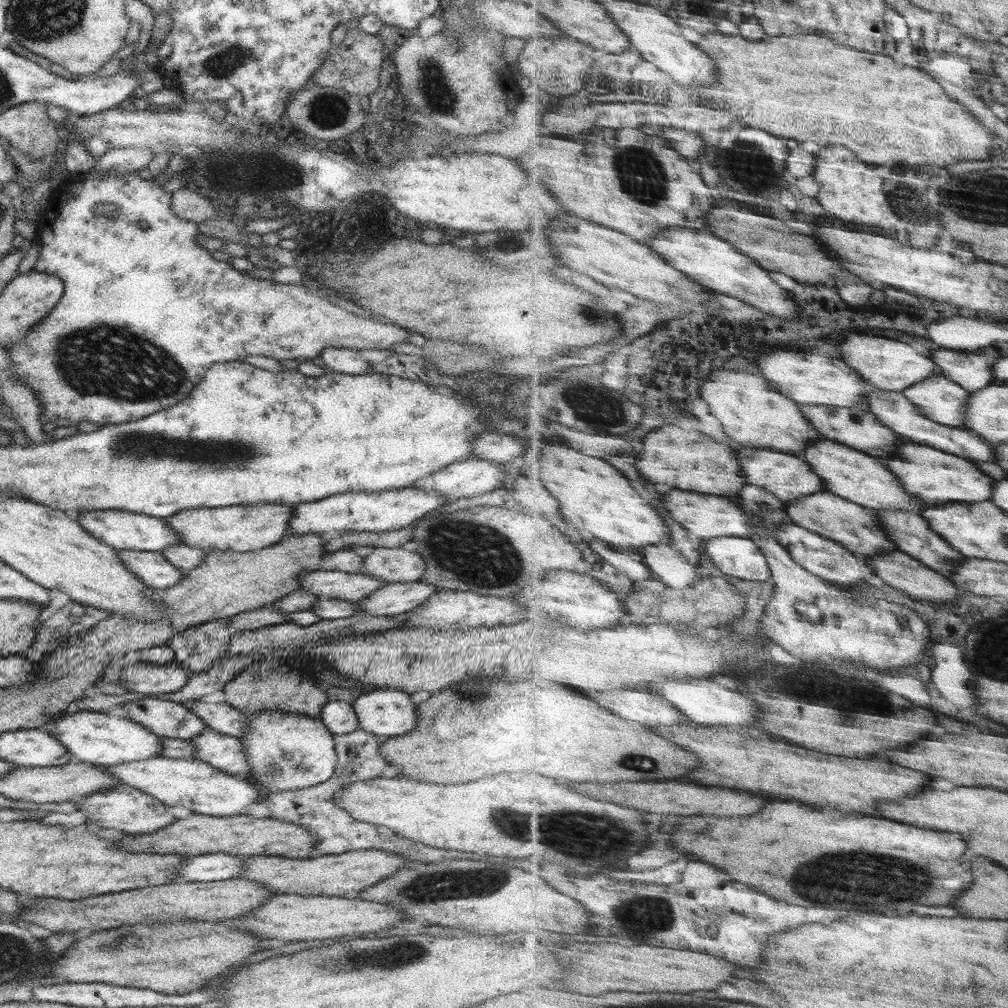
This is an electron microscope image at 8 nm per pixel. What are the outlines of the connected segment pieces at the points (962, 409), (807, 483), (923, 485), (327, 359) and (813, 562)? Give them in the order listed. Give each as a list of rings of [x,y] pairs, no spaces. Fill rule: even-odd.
[[[940,374],[918,382],[918,384],[907,388],[902,393],[907,395],[909,399],[912,399],[912,402],[915,402],[919,410],[924,415],[927,415],[928,418],[940,422],[940,424],[962,427],[965,423],[972,391],[968,390],[967,387],[961,385],[959,382]]]
[[[748,446],[740,449],[737,455],[750,485],[756,485],[774,493],[786,505],[797,498],[828,491],[828,482],[814,471],[812,464],[804,461],[799,455],[776,449],[758,449]]]
[[[910,442],[899,446],[899,449],[889,459],[882,460],[887,462],[892,473],[897,474],[908,492],[921,498],[930,507],[948,502],[990,501],[996,492],[998,480],[986,476],[972,460],[961,458],[957,454],[950,454],[948,451],[940,450],[929,444]]]
[[[325,348],[320,354],[320,360],[336,372],[346,371],[352,375],[366,375],[371,362],[360,356],[360,352],[353,348]]]
[[[790,524],[790,526],[783,526],[777,532],[777,539],[780,544],[783,544],[790,551],[796,562],[799,562],[804,568],[820,575],[822,578],[842,582],[842,586],[858,584],[858,582],[864,582],[868,576],[875,575],[873,566],[869,564],[868,556],[858,554],[842,542],[832,540],[819,532]]]

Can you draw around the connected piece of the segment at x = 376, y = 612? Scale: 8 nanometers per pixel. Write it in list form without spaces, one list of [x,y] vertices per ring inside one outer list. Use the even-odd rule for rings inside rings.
[[[425,582],[386,583],[370,596],[358,601],[362,612],[370,616],[396,616],[422,606],[438,588]]]

